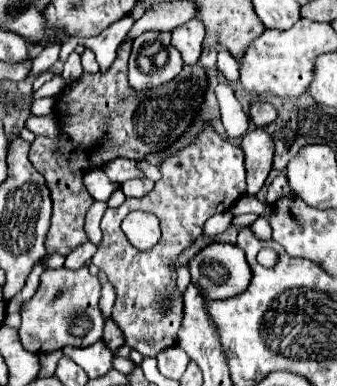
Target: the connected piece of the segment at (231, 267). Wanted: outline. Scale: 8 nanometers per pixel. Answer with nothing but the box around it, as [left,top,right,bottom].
[189,243,251,299]

